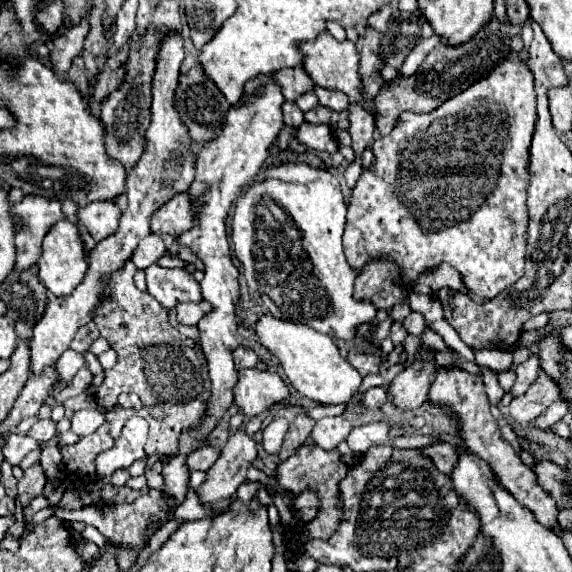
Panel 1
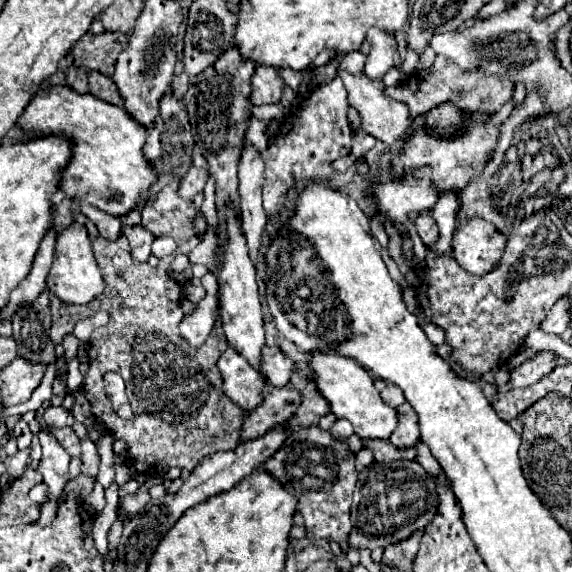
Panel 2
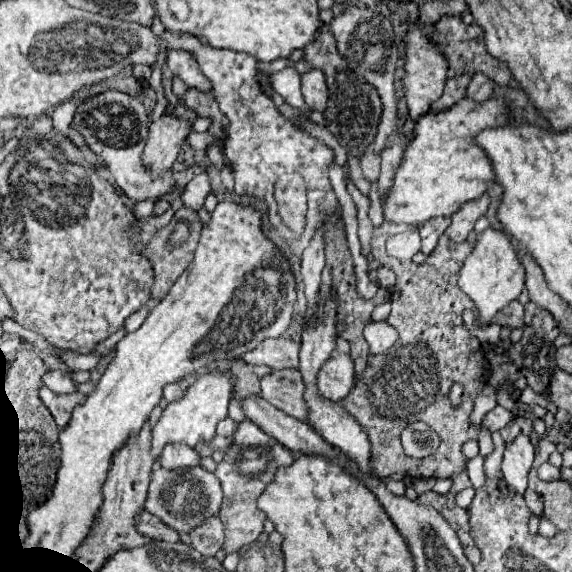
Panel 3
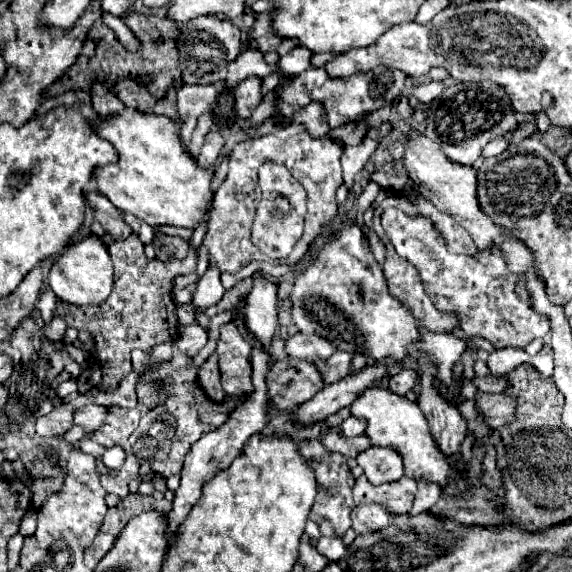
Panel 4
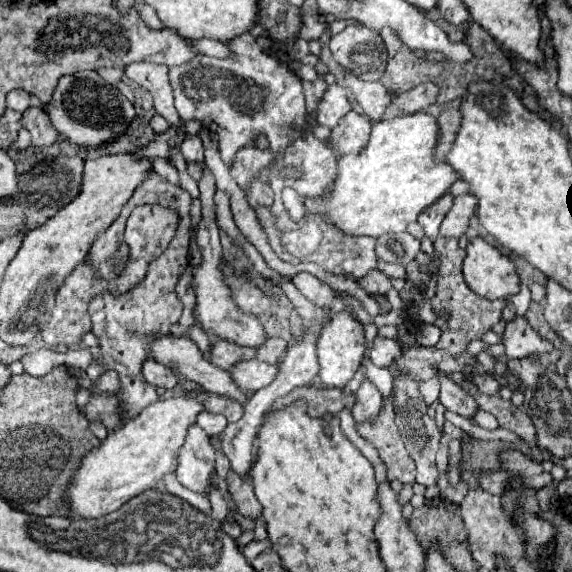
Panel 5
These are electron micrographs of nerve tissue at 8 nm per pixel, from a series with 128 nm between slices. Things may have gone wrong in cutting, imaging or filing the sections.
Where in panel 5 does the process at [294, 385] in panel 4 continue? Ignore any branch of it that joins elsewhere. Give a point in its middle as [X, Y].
[252, 376]

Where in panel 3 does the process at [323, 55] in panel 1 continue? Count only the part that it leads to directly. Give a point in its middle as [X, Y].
[167, 135]

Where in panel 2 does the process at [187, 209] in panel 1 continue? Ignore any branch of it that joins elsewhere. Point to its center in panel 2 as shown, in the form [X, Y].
[193, 182]

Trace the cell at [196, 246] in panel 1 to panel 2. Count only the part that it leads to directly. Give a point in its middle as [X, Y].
[240, 311]

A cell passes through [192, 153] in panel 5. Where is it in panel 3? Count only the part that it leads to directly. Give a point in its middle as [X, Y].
[274, 353]

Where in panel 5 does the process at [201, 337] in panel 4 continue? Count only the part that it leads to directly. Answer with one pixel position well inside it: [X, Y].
[385, 351]

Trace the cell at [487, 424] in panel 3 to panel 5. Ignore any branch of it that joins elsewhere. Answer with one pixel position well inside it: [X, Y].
[452, 396]

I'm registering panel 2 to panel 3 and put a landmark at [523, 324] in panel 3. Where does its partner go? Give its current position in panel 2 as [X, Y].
[48, 324]

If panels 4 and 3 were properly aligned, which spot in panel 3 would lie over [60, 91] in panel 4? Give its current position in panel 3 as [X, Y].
[511, 91]

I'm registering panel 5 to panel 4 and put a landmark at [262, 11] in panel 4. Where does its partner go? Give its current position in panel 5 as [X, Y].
[309, 11]

